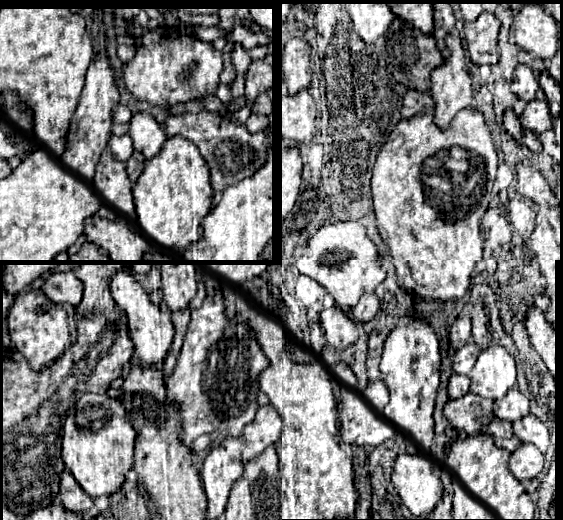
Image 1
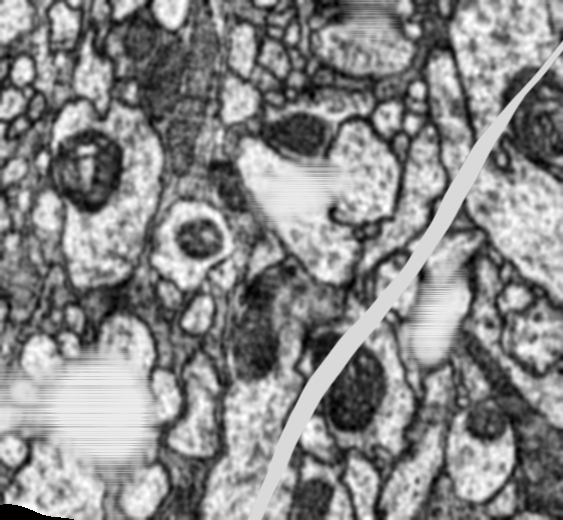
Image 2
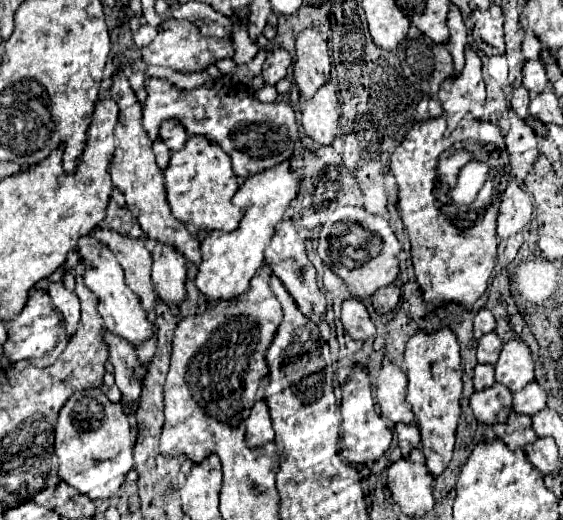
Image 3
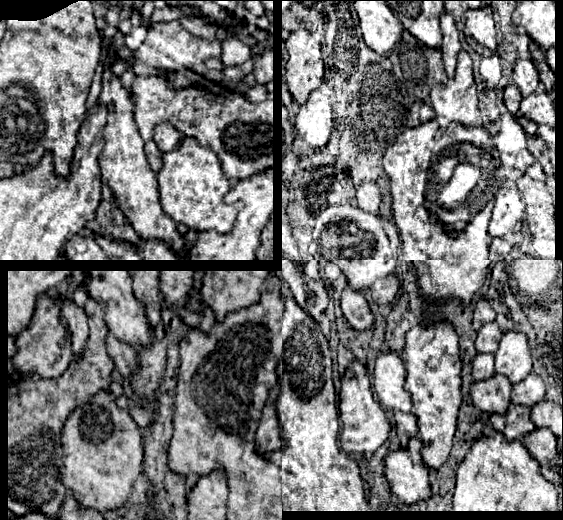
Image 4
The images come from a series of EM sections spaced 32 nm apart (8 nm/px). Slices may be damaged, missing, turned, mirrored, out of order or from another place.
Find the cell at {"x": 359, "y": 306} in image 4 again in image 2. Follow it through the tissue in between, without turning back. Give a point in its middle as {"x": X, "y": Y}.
{"x": 196, "y": 321}

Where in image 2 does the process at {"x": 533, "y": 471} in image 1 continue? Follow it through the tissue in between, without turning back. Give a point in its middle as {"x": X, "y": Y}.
{"x": 13, "y": 451}

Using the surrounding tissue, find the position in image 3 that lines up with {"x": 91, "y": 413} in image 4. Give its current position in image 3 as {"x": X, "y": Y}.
{"x": 84, "y": 402}

